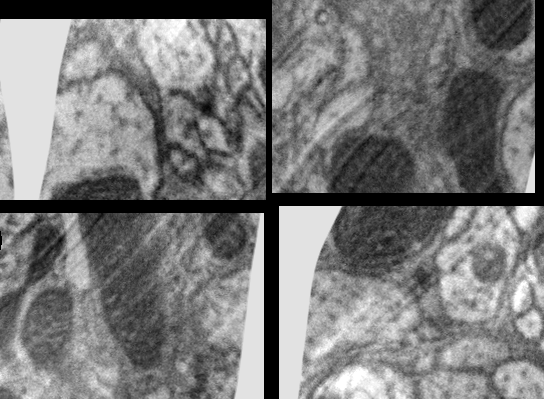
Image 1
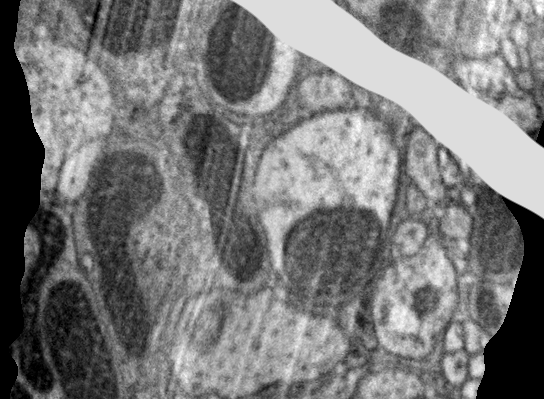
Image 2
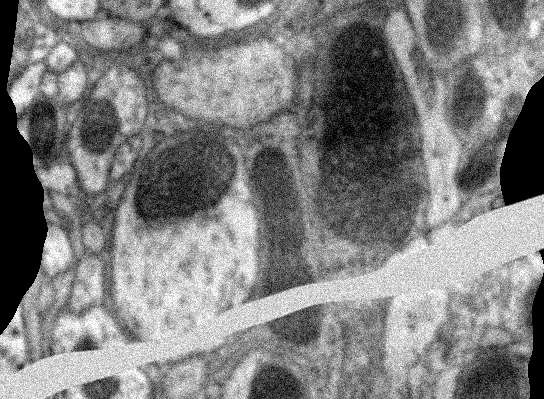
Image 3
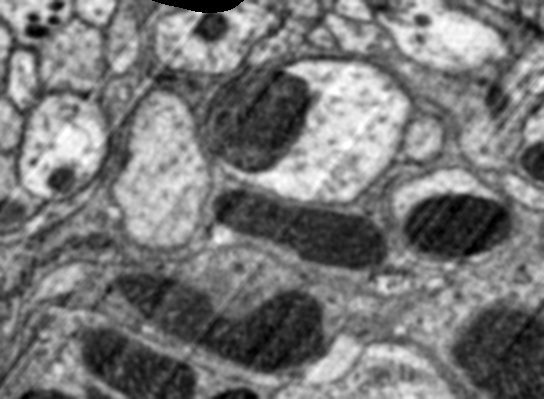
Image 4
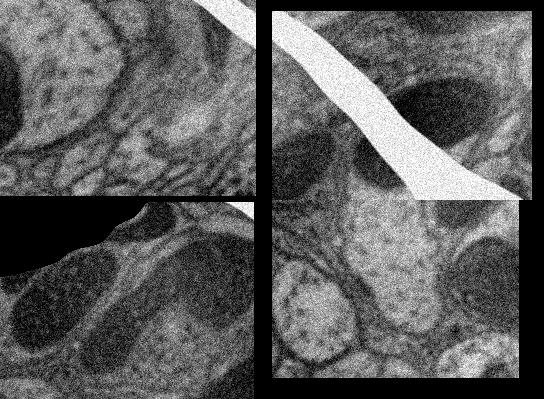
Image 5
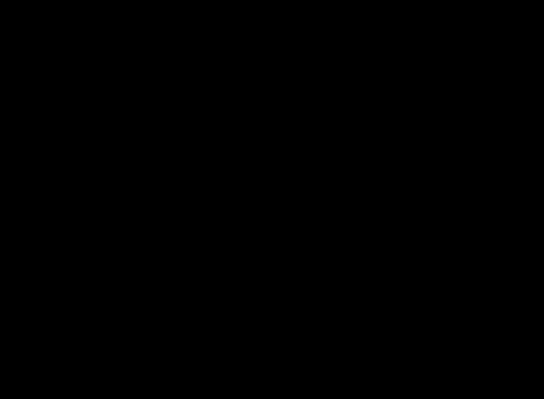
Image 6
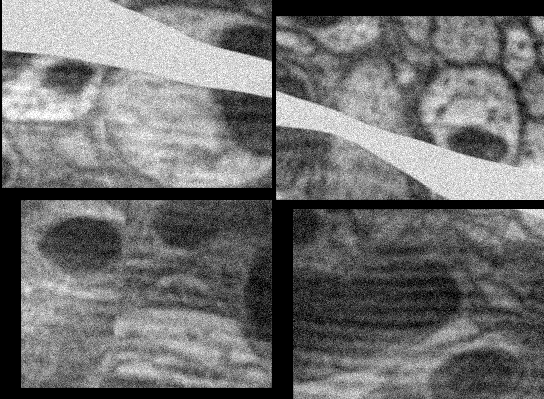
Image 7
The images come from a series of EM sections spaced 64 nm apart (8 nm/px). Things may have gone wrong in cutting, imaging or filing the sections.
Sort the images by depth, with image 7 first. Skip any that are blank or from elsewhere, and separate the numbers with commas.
7, 3, 1, 4, 5, 2

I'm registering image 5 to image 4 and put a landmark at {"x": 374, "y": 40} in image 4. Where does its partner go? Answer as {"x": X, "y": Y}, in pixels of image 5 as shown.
{"x": 103, "y": 148}

